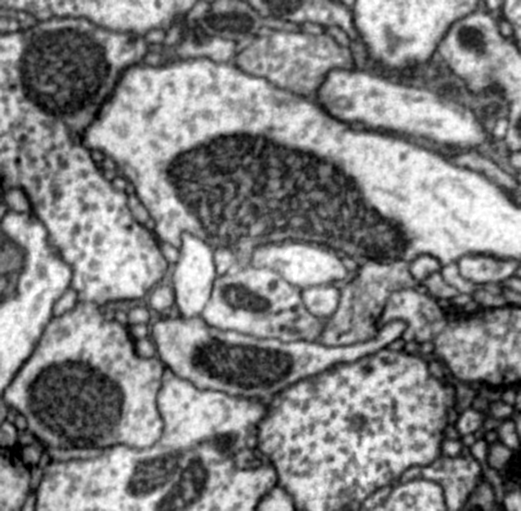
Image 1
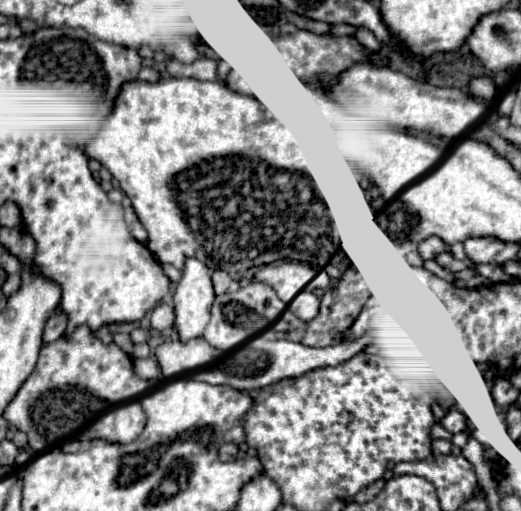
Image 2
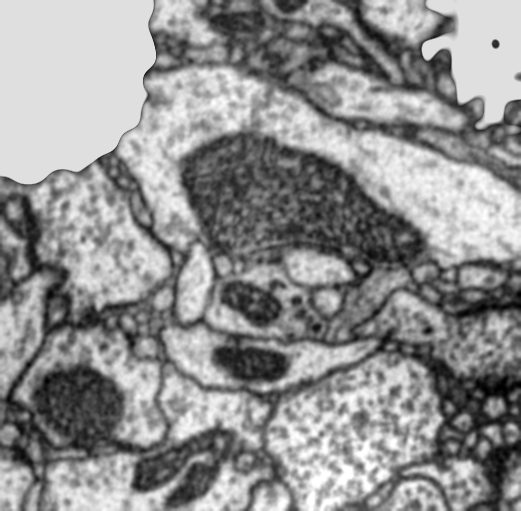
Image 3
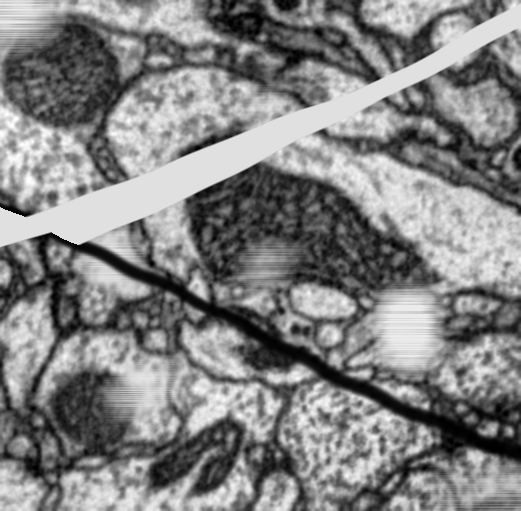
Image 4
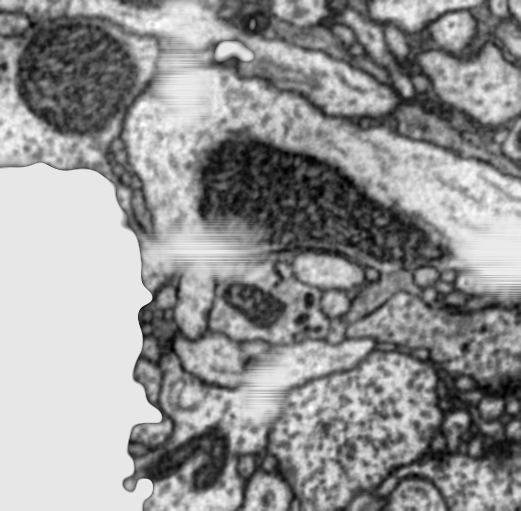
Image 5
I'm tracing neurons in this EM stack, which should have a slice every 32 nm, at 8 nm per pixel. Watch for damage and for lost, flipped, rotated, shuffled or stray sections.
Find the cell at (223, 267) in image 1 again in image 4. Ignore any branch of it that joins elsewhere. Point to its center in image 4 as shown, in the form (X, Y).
(221, 291)

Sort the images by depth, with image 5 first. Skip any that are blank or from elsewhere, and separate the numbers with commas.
5, 4, 3, 2, 1

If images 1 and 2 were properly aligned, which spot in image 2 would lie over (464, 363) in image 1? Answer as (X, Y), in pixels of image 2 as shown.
(475, 341)

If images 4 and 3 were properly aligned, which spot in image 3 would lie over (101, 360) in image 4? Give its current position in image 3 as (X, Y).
(89, 362)

